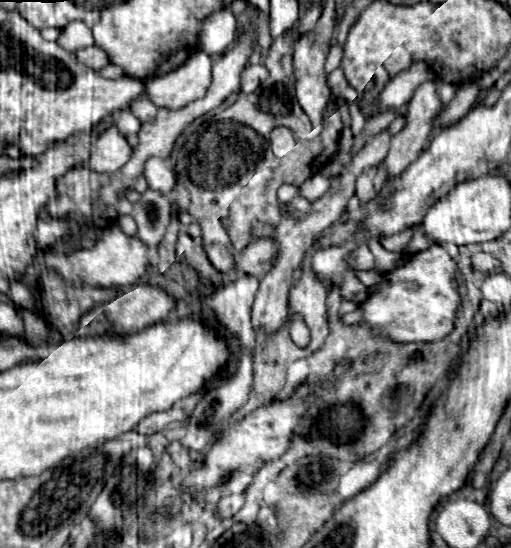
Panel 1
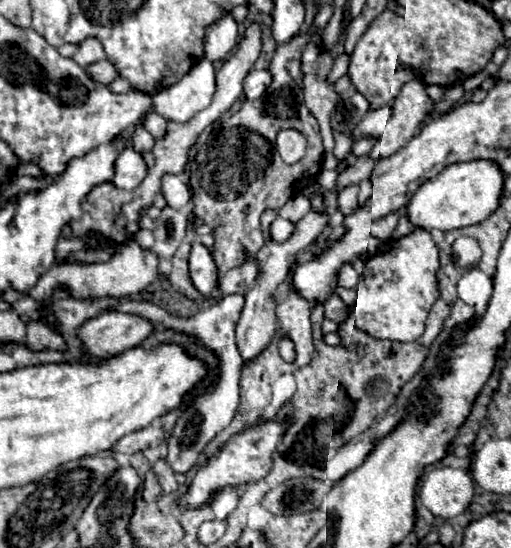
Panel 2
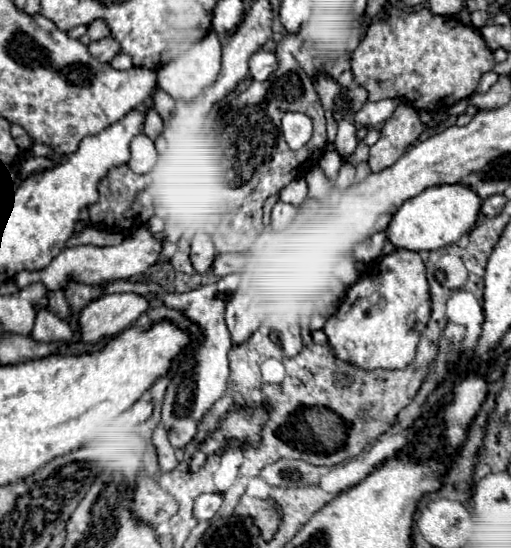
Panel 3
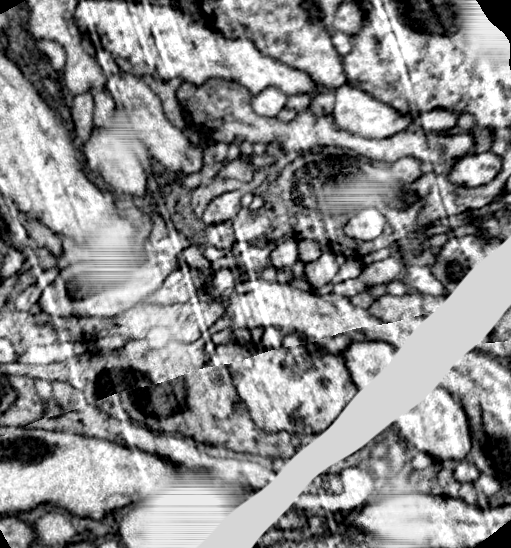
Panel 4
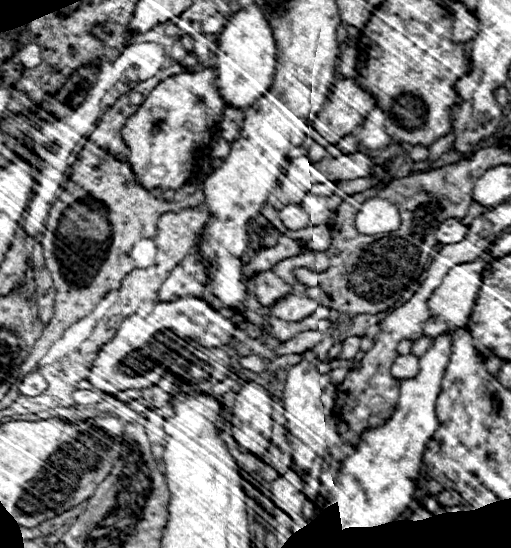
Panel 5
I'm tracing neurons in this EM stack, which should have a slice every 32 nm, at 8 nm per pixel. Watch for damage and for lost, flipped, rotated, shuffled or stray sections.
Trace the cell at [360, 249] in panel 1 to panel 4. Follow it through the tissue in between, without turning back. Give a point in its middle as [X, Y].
[271, 341]

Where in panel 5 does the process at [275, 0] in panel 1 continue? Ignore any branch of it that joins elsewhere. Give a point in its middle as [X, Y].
[497, 185]

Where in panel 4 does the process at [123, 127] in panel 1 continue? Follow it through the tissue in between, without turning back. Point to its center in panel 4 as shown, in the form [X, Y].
[300, 103]

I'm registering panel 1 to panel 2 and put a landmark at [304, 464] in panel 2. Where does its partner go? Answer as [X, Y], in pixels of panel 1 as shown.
[320, 444]

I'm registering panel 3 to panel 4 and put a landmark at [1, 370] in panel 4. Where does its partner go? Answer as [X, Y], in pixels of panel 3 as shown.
[223, 514]

